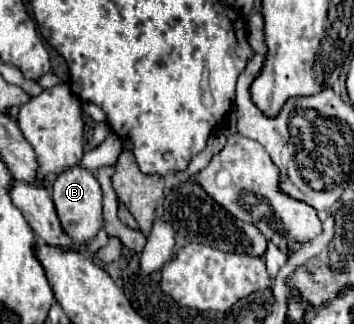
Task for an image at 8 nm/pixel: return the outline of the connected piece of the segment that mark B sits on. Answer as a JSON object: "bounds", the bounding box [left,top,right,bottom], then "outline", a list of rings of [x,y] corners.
{"bounds":[51,166,102,242],"outline":[[[72,166],[58,174],[52,182],[51,196],[54,198],[54,206],[62,224],[62,230],[76,242],[88,242],[92,240],[98,230],[102,228],[102,190],[96,180],[96,176],[82,168],[82,166]]]}

